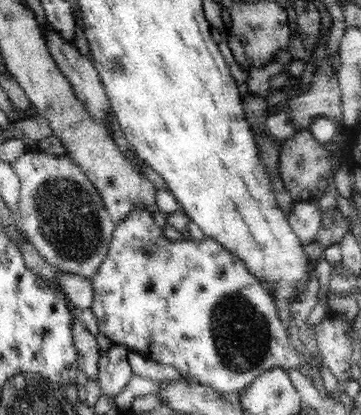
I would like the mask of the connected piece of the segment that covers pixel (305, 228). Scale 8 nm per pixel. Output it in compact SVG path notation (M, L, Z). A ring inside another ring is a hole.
M304 201L295 203L288 214L288 222L303 247L314 243L321 228L322 213L316 201Z

